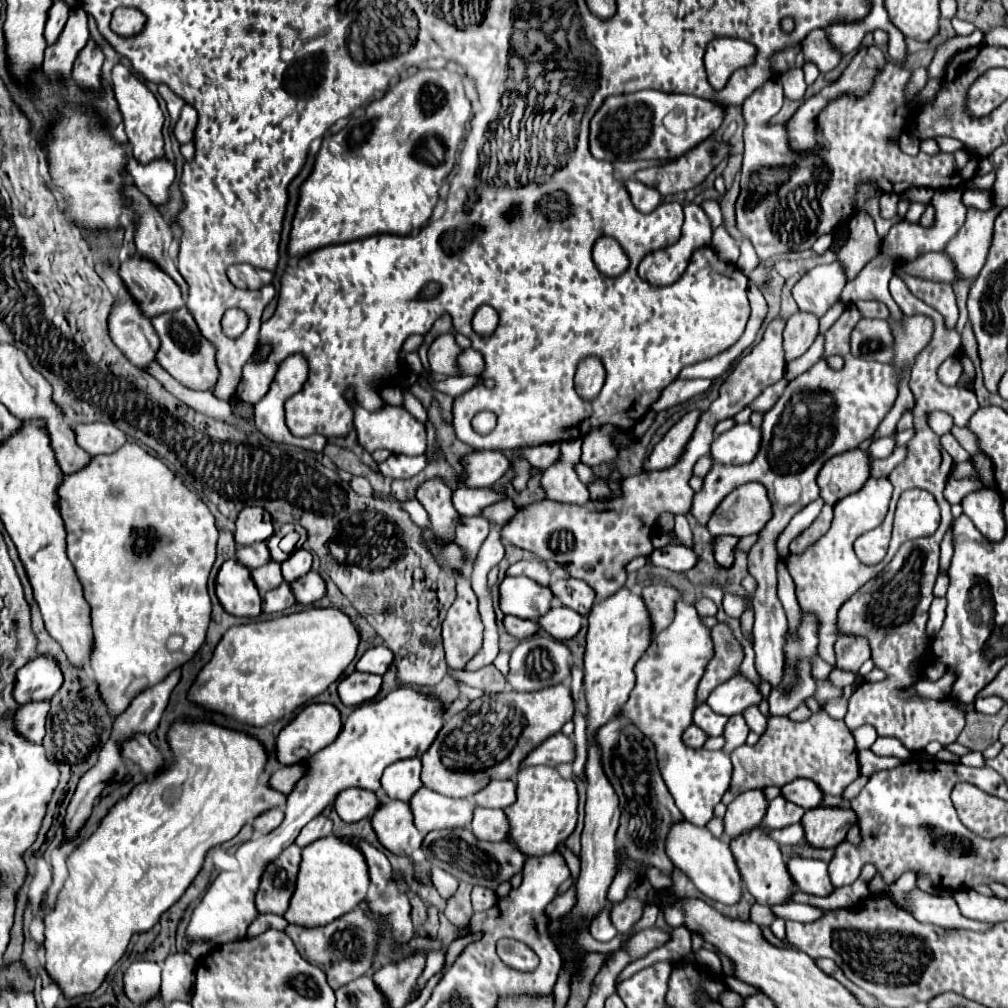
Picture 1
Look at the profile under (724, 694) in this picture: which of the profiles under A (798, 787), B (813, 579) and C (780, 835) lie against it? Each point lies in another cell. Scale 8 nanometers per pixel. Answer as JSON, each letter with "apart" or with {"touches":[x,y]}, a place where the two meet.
{"A":"apart","B":"apart","C":"apart"}

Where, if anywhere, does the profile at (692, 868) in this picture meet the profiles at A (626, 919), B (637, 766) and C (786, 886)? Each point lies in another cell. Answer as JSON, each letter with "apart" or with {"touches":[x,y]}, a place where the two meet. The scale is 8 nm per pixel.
{"A":"apart","B":{"touches":[666,843]},"C":{"touches":[736,864]}}

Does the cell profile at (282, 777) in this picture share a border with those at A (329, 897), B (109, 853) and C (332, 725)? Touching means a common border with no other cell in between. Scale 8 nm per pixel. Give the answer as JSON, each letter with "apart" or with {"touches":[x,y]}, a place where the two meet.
{"A":"apart","B":{"touches":[275,790]},"C":{"touches":[291,764]}}

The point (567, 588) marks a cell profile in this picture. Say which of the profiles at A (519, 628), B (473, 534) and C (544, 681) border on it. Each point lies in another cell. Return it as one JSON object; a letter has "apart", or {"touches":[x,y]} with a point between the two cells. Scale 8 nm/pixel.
{"A":"apart","B":"apart","C":"apart"}

